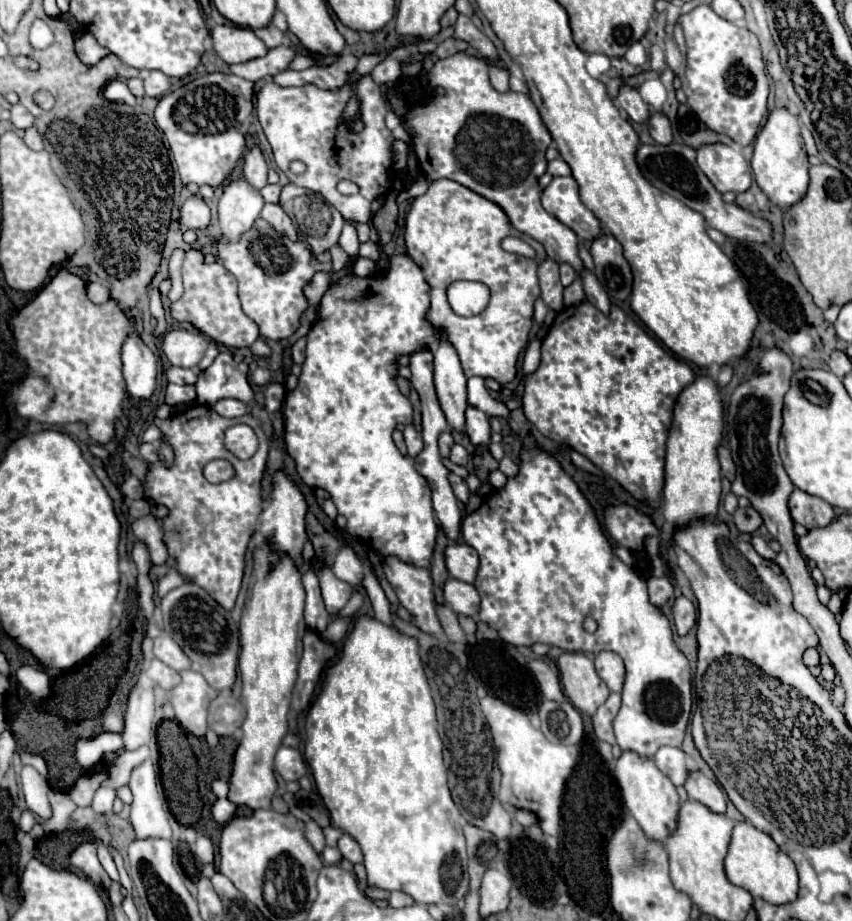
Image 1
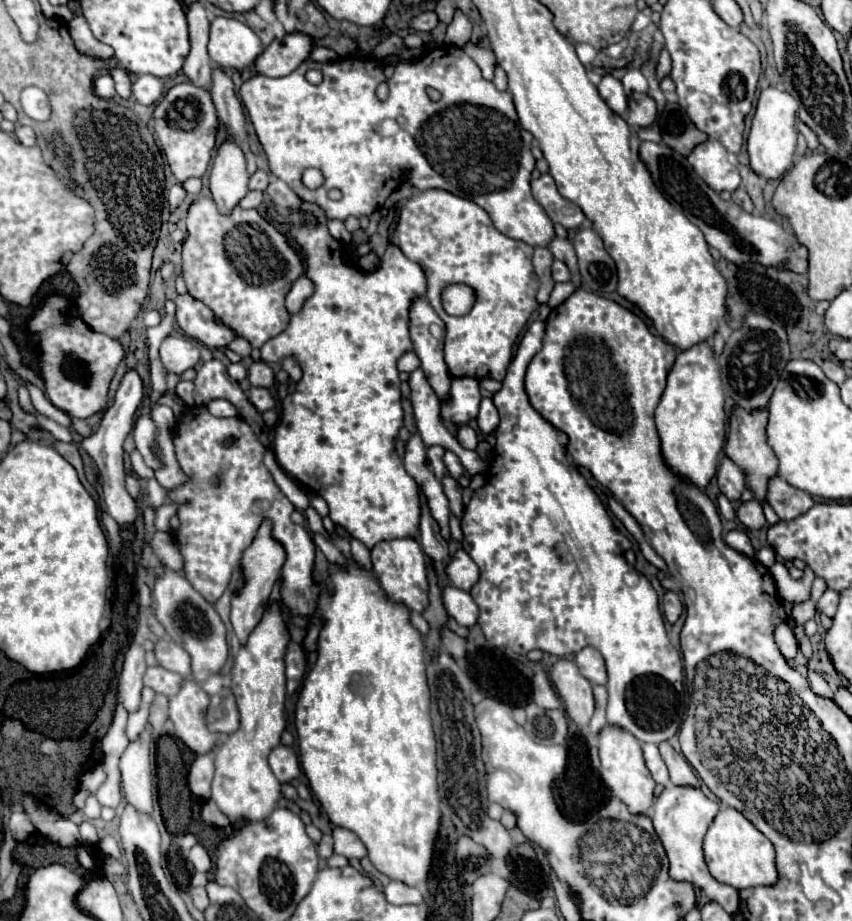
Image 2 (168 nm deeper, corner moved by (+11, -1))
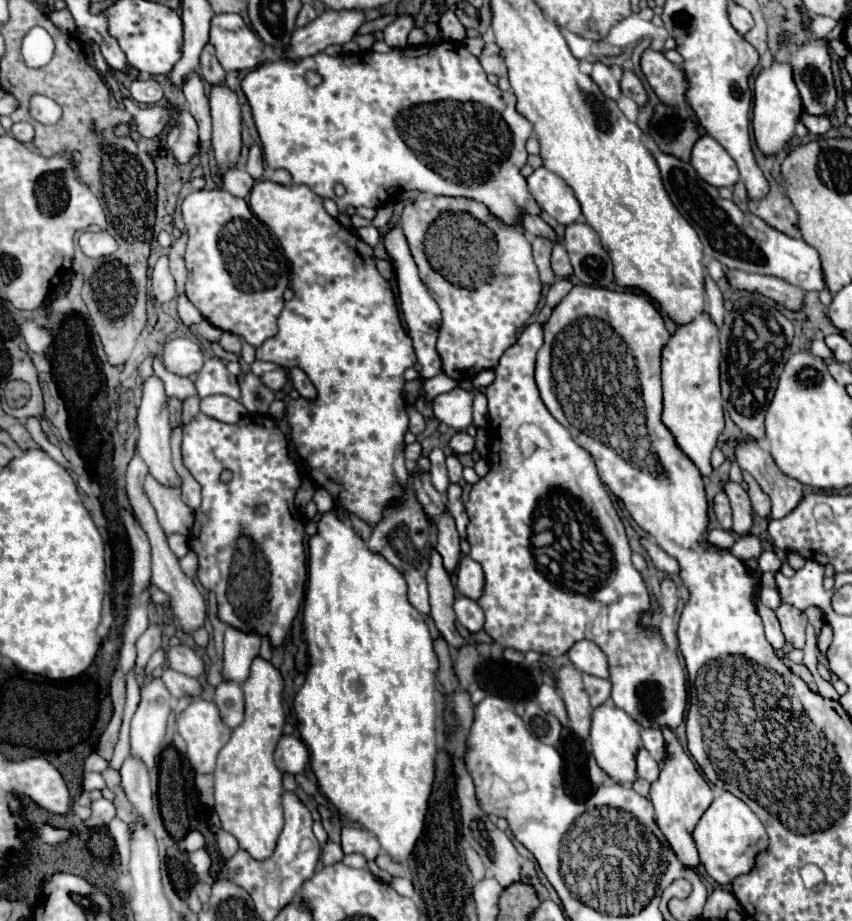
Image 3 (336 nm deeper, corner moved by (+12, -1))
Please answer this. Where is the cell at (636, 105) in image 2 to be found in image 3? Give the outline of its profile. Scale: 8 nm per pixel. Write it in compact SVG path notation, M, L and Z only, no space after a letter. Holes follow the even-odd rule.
M624 69L622 79L620 79L620 87L622 87L622 93L628 95L628 97L632 97L638 105L644 105L644 103L646 103L648 97L646 97L644 85L642 85L642 81L640 81L632 71Z

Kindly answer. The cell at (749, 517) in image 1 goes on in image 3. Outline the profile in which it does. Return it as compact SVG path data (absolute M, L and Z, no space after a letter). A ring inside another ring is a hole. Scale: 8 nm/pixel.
M744 473L744 481L748 481L748 495L752 499L752 507L758 517L768 517L770 515L770 497L760 489L760 485L752 479L752 475Z

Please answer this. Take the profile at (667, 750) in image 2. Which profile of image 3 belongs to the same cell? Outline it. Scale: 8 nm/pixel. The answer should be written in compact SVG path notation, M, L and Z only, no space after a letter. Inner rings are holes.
M642 729L642 745L648 749L648 753L658 761L658 763L662 763L664 761L664 755L666 755L666 751L664 751L664 737L662 737L662 733L658 731L658 729Z

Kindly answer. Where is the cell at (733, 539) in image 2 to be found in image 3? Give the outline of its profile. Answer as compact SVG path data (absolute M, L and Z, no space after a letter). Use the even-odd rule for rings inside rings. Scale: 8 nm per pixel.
M710 529L708 535L706 535L706 539L708 539L708 543L718 545L718 547L724 547L724 549L732 547L734 541L736 541L734 535L728 533L728 531L724 531L724 529Z

